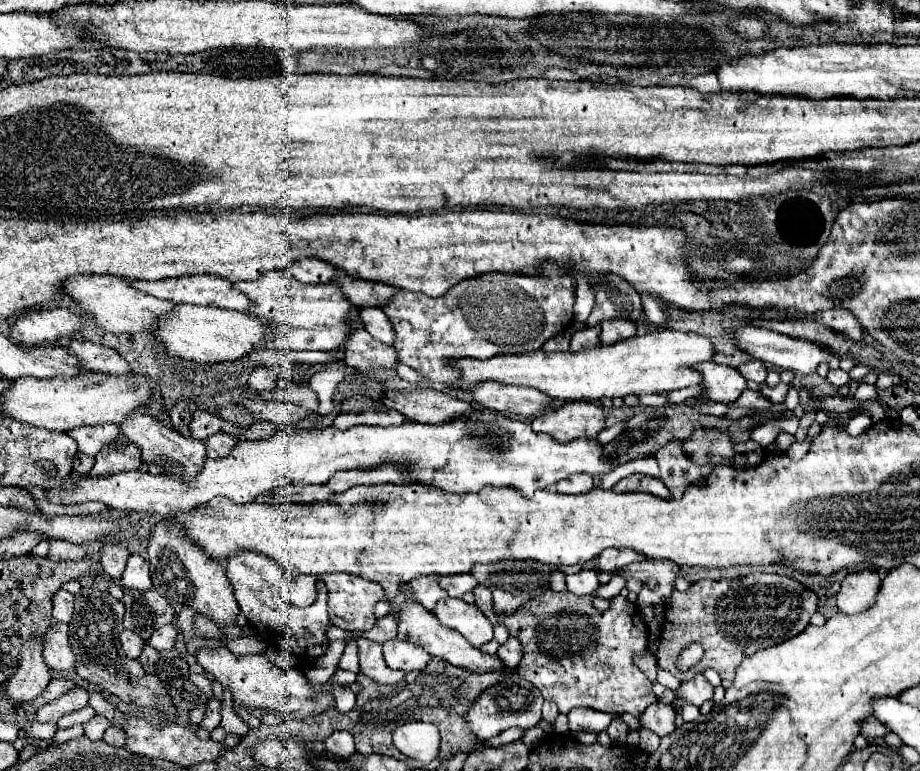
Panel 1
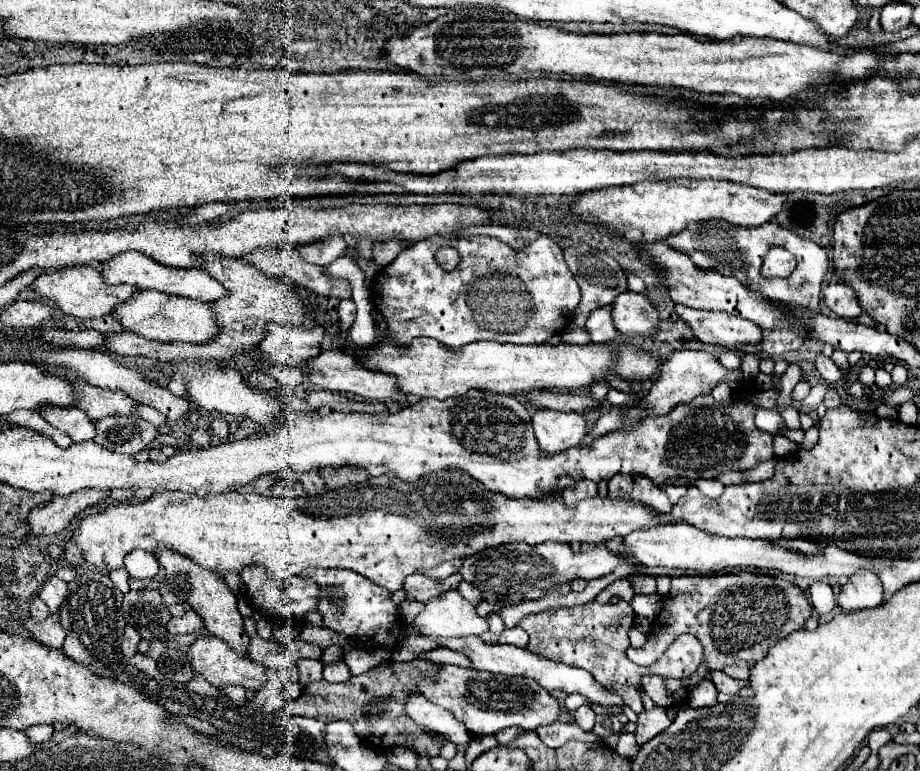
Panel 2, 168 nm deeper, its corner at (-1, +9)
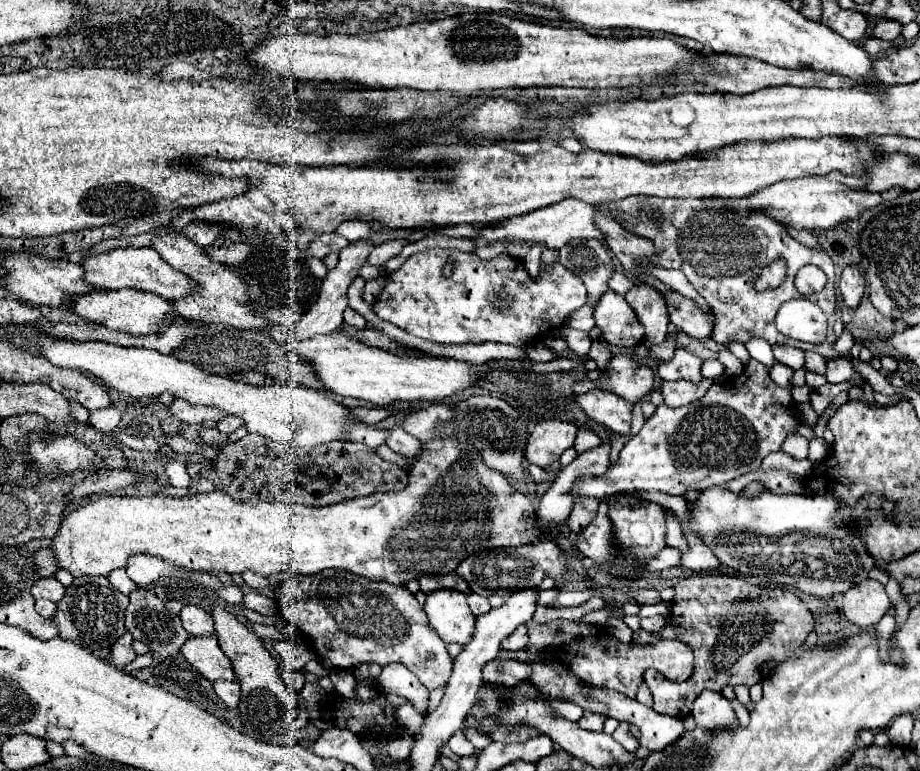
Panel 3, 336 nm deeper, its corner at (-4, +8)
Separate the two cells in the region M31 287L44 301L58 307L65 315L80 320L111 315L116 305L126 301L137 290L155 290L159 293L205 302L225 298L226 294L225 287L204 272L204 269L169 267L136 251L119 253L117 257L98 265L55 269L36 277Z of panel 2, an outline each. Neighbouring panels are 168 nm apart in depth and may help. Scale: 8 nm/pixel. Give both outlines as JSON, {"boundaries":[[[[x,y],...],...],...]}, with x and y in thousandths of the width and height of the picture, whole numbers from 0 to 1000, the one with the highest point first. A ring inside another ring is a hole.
{"boundaries":[[[[148,326],[129,328],[127,333],[108,341],[107,346],[110,348],[109,355],[113,368],[117,370],[139,368],[148,372],[148,376],[168,376],[173,380],[223,392],[233,392],[245,387],[246,381],[245,372],[222,353],[222,349],[184,346],[176,344],[176,341],[171,341],[161,331],[157,331],[157,328]]],[[[104,342],[60,349],[39,359],[34,372],[48,390],[63,398],[71,409],[87,415],[111,412],[121,409],[126,396],[137,390],[149,376],[148,372],[139,368],[113,368],[109,350],[110,348]]]]}

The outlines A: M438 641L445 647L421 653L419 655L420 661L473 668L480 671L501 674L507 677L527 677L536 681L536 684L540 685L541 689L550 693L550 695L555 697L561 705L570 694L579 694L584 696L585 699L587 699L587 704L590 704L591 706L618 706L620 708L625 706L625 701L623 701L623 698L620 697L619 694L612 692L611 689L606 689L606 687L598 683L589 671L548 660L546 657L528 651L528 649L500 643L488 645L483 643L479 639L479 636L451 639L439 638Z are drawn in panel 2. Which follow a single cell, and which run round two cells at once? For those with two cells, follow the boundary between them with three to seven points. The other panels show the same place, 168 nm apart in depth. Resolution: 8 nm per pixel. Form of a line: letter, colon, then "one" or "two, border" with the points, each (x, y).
A: two, border (444, 647), (463, 652), (469, 658), (472, 667)

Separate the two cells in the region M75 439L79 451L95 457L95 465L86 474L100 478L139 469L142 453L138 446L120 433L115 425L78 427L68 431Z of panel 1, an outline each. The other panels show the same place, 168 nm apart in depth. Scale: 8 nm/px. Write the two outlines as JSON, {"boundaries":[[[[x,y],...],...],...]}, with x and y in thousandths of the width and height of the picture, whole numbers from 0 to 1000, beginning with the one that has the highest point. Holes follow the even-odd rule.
{"boundaries":[[[[117,550],[85,554],[74,562],[82,569],[87,586],[101,593],[108,590],[110,584],[115,582],[115,578],[121,577],[132,564],[130,554]]],[[[133,563],[102,593],[103,603],[93,616],[103,620],[151,608],[154,601],[154,588],[152,588],[150,578],[147,578],[140,568]]]]}

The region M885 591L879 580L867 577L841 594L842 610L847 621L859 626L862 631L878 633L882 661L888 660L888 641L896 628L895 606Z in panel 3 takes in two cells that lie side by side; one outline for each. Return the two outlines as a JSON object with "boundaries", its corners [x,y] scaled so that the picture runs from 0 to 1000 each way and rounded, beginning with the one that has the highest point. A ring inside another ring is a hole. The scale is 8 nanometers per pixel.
{"boundaries":[[[[943,748],[925,760],[914,770],[917,800],[937,818],[948,818],[970,785],[962,767],[955,752]]],[[[968,785],[966,792],[958,800],[958,805],[949,816],[955,824],[955,852],[959,857],[965,856],[965,831],[974,815],[973,792],[973,786]]]]}

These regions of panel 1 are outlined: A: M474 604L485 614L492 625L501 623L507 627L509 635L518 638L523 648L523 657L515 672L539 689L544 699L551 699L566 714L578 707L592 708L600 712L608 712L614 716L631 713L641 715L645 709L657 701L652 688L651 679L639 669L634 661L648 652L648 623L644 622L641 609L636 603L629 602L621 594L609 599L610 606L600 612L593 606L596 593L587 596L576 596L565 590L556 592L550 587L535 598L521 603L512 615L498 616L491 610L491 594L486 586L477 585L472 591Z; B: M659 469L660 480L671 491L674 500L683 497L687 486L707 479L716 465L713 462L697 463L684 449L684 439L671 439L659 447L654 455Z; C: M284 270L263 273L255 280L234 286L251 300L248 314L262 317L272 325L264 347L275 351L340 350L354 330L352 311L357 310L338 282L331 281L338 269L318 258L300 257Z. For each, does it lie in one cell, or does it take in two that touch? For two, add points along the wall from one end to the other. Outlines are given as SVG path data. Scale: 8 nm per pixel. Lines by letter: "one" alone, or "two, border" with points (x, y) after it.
A: one
B: one
C: two, border (285, 272), (304, 282), (330, 281)

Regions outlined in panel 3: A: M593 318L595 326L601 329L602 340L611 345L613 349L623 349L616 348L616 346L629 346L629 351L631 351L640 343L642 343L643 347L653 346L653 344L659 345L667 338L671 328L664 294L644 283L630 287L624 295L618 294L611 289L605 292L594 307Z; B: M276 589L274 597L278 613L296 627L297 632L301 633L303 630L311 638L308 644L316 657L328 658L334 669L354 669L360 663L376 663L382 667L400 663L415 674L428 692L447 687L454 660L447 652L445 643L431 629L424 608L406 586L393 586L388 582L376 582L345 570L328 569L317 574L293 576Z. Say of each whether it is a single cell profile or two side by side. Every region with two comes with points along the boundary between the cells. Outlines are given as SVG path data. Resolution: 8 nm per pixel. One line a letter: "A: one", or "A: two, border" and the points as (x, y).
A: two, border (624, 295), (625, 302), (634, 311), (643, 328), (642, 342)
B: one

